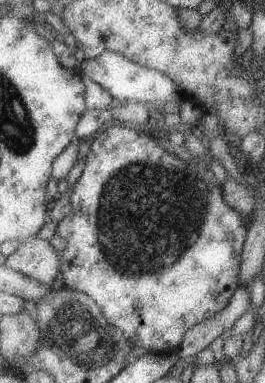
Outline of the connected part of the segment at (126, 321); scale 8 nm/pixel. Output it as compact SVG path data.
M114 122L95 135L86 156L86 165L82 175L75 181L69 194L70 203L73 206L72 213L57 224L58 235L67 243L66 249L59 253L64 288L84 291L88 297L92 297L100 305L108 323L120 329L133 346L142 346L152 353L177 352L186 331L222 311L239 288L240 259L248 229L246 229L242 215L224 201L223 184L216 179L214 173L207 167L208 164L208 160L199 157L193 157L188 162L178 158L174 151L163 149L159 138L149 134L145 128L130 128L128 125Z

